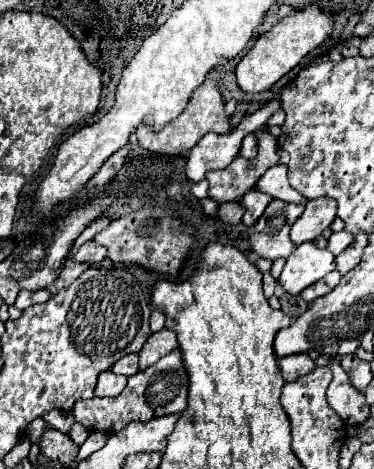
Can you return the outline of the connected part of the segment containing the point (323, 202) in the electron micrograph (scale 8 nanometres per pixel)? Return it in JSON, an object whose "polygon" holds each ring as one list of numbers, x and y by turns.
{"polygon":[[332,198,308,200,302,216,292,226,292,242,300,246,302,242,312,242,318,238,336,218,336,204]]}

